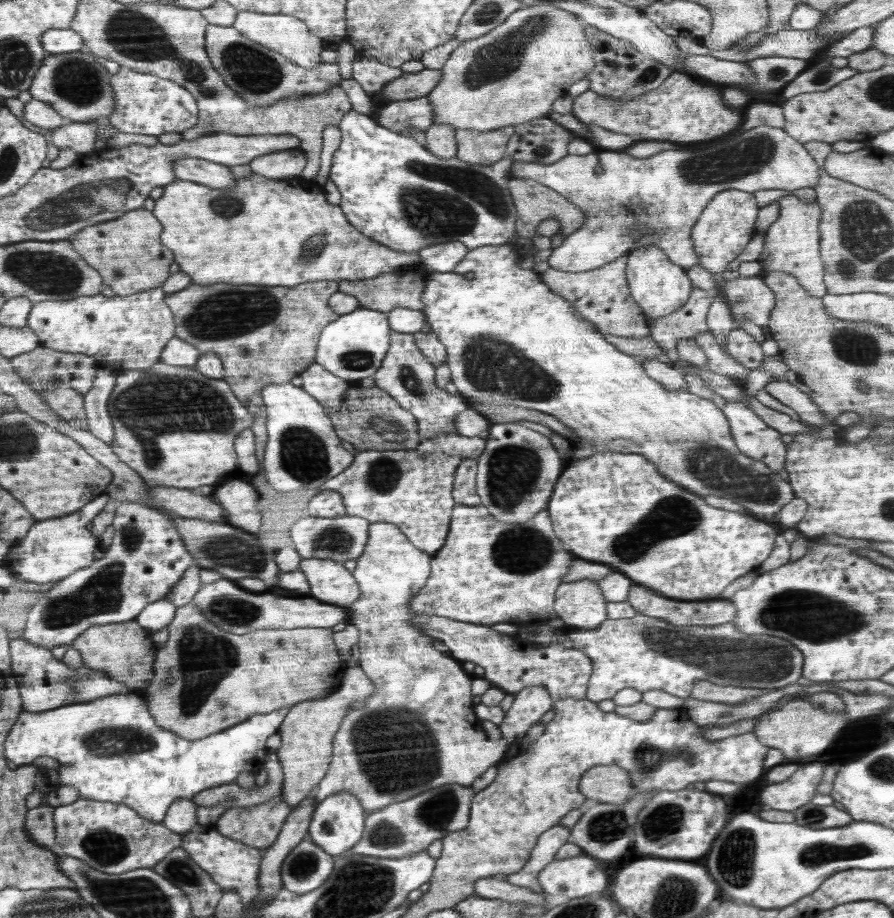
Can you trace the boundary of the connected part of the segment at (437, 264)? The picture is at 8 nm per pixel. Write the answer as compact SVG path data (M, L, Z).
M448 242L434 246L426 246L418 251L421 263L430 272L448 273L457 269L469 249L460 242Z

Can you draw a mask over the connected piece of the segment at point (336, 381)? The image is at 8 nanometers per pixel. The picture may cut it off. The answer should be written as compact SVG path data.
M312 363L304 372L299 374L302 378L301 387L309 392L322 406L323 408L330 408L333 410L338 410L342 406L342 398L346 396L346 392L352 386L353 383L338 378L338 376L332 374L330 371L326 370L324 366L318 363Z

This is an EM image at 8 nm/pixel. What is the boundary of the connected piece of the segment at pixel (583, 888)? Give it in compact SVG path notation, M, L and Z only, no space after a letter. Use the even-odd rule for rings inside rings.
M582 854L574 858L554 859L538 873L538 886L548 895L583 898L600 893L608 886L604 862Z

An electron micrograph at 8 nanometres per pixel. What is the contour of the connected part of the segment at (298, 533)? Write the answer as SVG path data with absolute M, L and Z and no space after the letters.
M344 515L334 518L318 518L308 516L297 520L290 528L290 538L294 542L296 551L303 560L333 560L337 563L344 563L346 560L360 558L366 542L368 542L368 528L371 522L365 518Z

